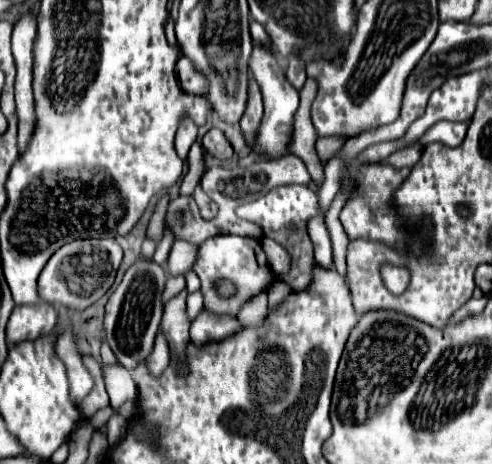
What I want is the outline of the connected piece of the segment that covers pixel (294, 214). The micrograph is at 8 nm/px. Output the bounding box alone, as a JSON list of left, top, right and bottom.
[237,184,321,290]

